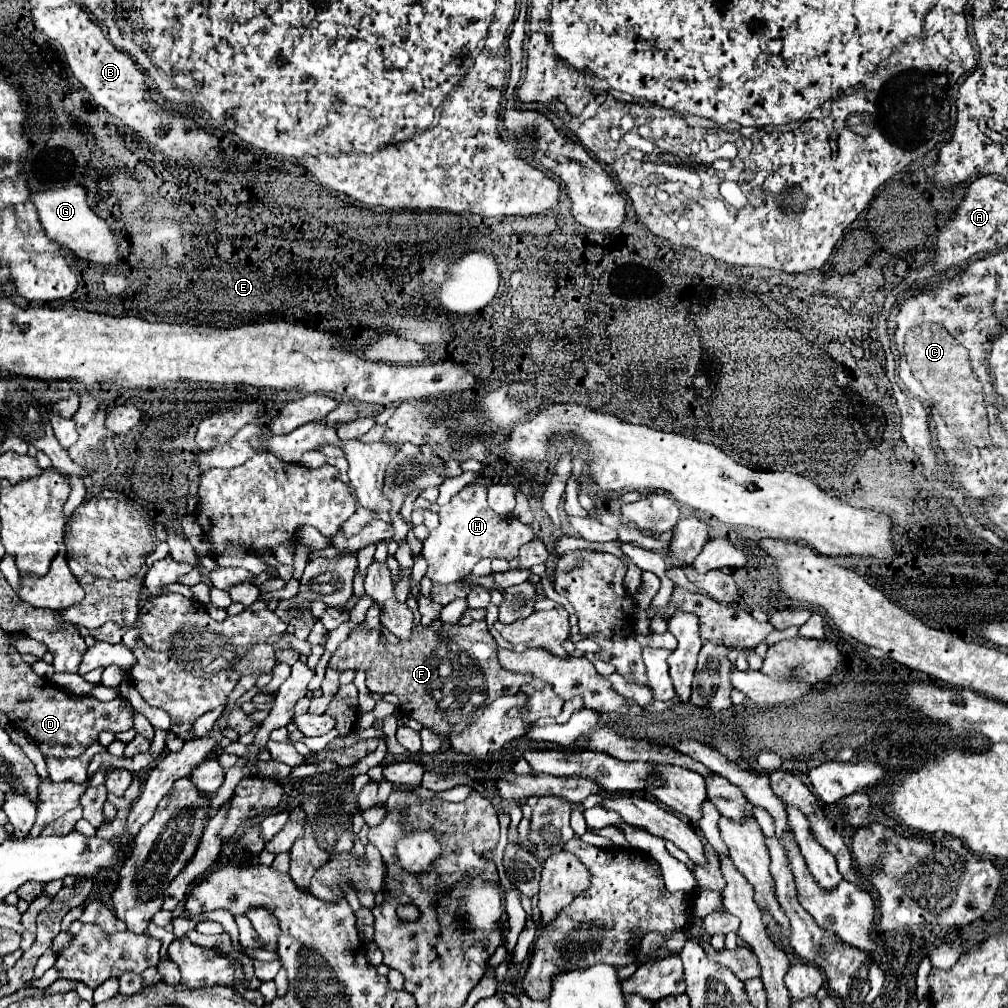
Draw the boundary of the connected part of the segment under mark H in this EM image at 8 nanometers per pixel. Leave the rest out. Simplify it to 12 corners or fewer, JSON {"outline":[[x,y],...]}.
{"outline":[[464,486],[424,540],[426,576],[448,584],[534,538]]}

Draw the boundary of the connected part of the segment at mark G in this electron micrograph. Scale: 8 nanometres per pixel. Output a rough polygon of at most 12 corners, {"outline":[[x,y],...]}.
{"outline":[[82,186],[32,192],[46,236],[96,264],[118,238]]}

